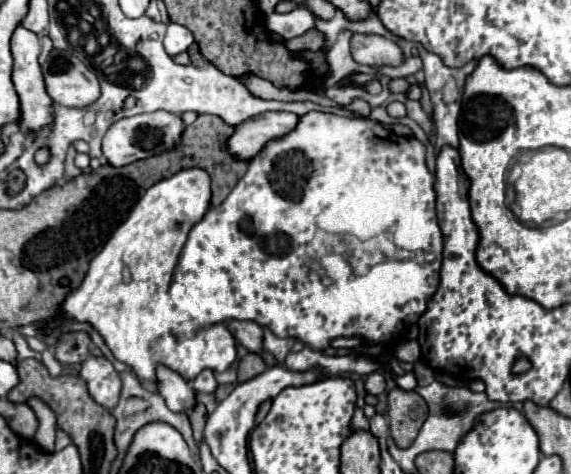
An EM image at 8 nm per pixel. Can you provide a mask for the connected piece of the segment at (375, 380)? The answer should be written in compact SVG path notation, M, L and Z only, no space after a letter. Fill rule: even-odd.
M370 373L370 375L366 375L366 391L370 393L370 395L382 395L384 391L386 391L386 383L384 383L384 377L380 375L380 373Z

